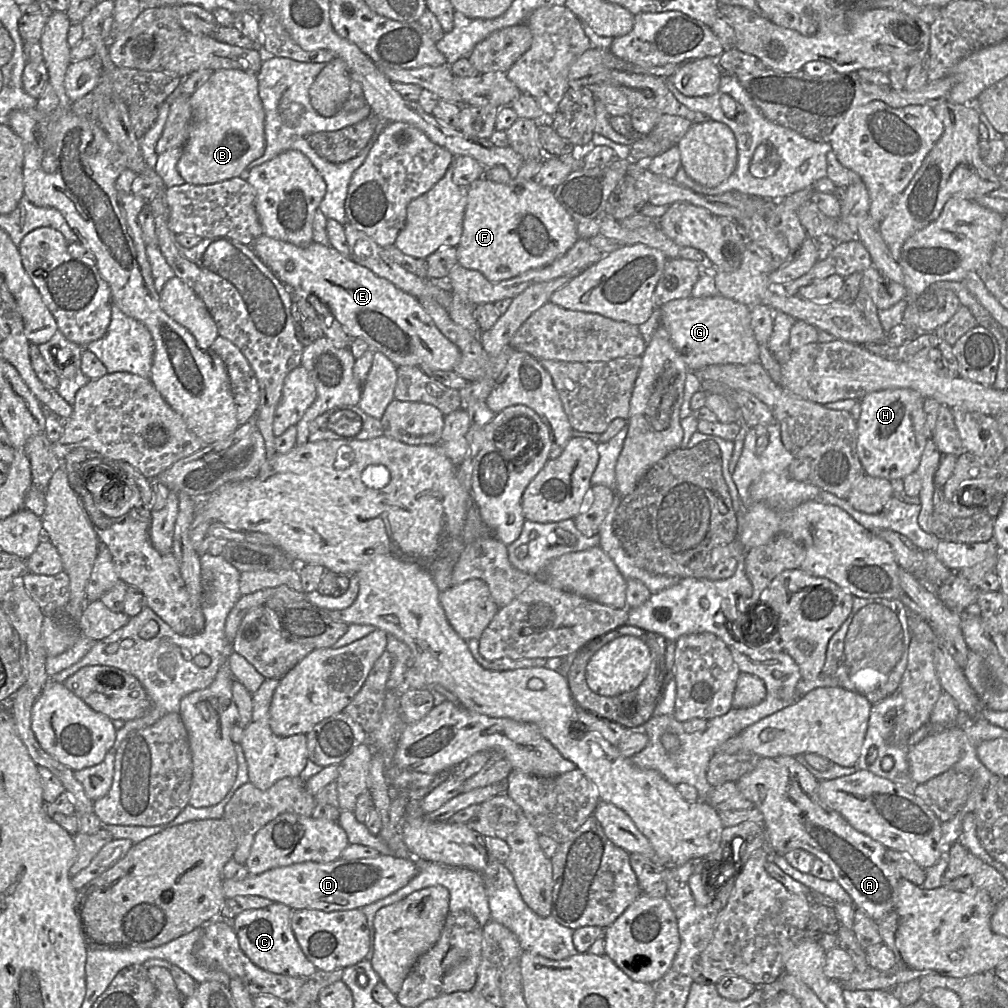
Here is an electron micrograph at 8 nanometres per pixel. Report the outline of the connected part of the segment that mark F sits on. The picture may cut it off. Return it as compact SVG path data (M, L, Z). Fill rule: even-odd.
M483 176L469 186L463 233L457 246L458 264L481 272L491 282L511 279L528 270L544 267L565 254L579 239L577 224L557 201L553 189L541 186L533 179L510 186Z

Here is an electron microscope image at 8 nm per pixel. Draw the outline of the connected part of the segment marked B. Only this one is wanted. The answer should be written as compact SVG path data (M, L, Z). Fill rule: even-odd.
M237 69L215 71L207 82L190 96L193 110L189 138L177 163L177 171L185 183L208 185L239 177L246 167L265 151L265 113L258 93L257 74Z

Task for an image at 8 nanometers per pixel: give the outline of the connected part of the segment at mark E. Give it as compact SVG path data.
M265 234L250 245L257 257L295 297L317 296L327 305L346 333L364 339L370 348L384 353L398 367L454 371L461 354L437 328L419 300L392 282L377 276L331 246L312 242L307 246L277 240Z

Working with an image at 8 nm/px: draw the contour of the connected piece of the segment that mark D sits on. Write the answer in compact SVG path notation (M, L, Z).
M413 857L341 859L328 863L302 862L273 868L243 879L223 879L222 892L228 898L259 896L281 903L292 910L311 909L324 912L361 909L405 887L419 872Z

